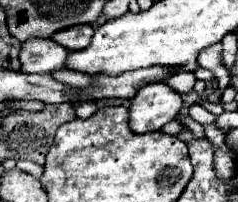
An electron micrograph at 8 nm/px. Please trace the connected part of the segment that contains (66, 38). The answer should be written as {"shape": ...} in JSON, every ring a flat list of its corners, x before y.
{"shape":[[78,25,78,27,70,27,70,29,66,29,66,31,54,33,52,39,54,39,58,45,66,47,68,51,78,51,78,49,88,47,88,43,90,43,90,39,92,39,92,33,94,33,92,25]]}

